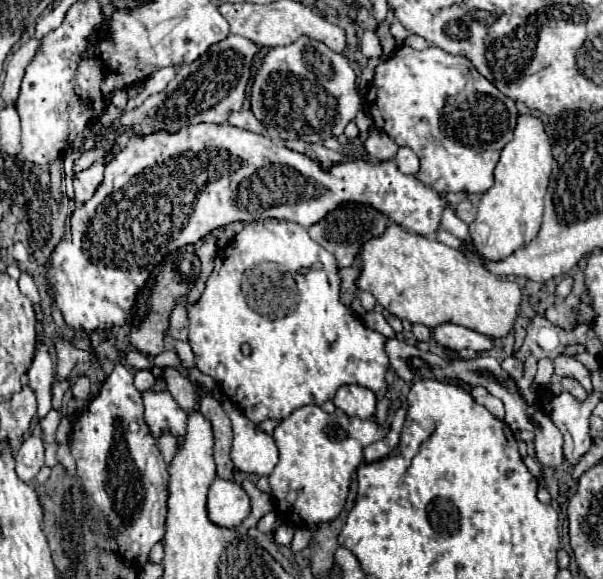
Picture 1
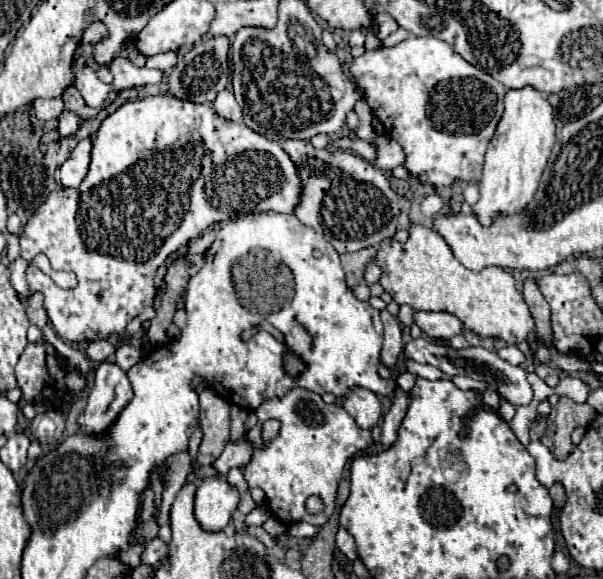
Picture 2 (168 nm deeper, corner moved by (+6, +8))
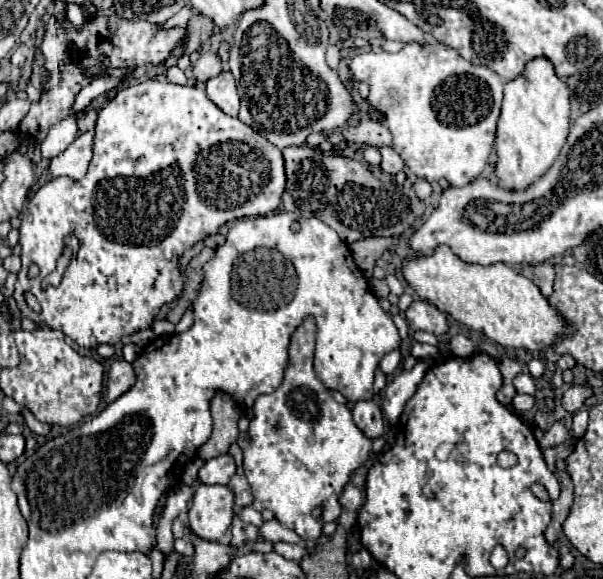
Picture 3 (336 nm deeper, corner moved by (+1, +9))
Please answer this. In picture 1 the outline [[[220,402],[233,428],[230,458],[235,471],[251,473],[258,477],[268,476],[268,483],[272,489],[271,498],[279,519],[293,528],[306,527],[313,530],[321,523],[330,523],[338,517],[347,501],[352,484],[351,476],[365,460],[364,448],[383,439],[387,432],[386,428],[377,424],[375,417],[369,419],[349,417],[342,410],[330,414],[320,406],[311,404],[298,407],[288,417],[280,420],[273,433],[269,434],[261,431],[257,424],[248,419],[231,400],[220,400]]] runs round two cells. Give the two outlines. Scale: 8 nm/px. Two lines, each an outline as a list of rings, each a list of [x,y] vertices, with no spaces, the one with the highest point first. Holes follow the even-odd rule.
[[[231,400],[220,402],[233,428],[230,458],[235,471],[258,477],[270,475],[279,461],[278,447],[272,435],[261,431]]]
[[[316,404],[302,405],[288,417],[280,420],[271,434],[278,447],[279,461],[268,475],[268,483],[281,522],[293,528],[306,527],[313,530],[321,523],[330,523],[336,519],[347,501],[352,484],[351,476],[365,460],[364,448],[383,439],[386,432],[387,429],[379,426],[375,417],[369,419],[349,417],[342,410],[330,414]]]

